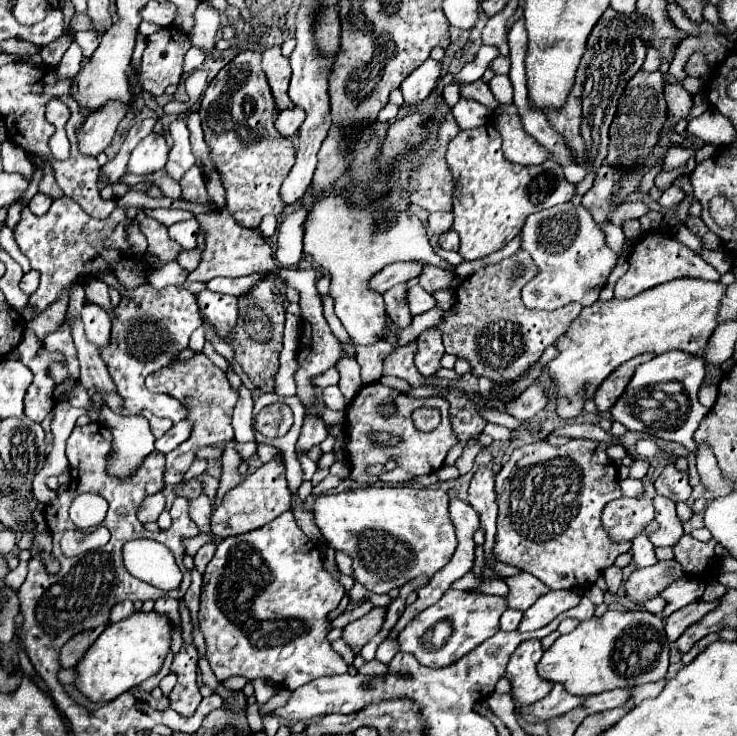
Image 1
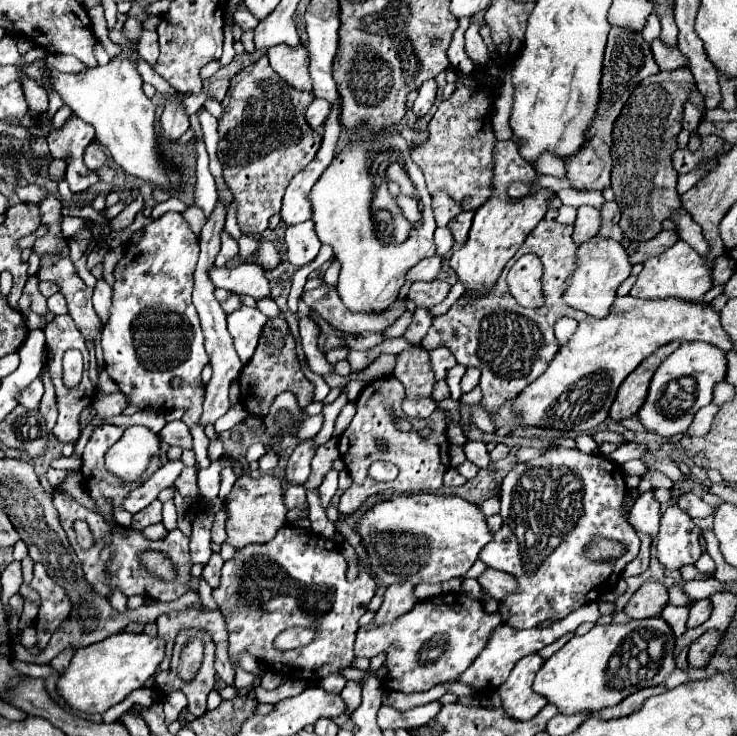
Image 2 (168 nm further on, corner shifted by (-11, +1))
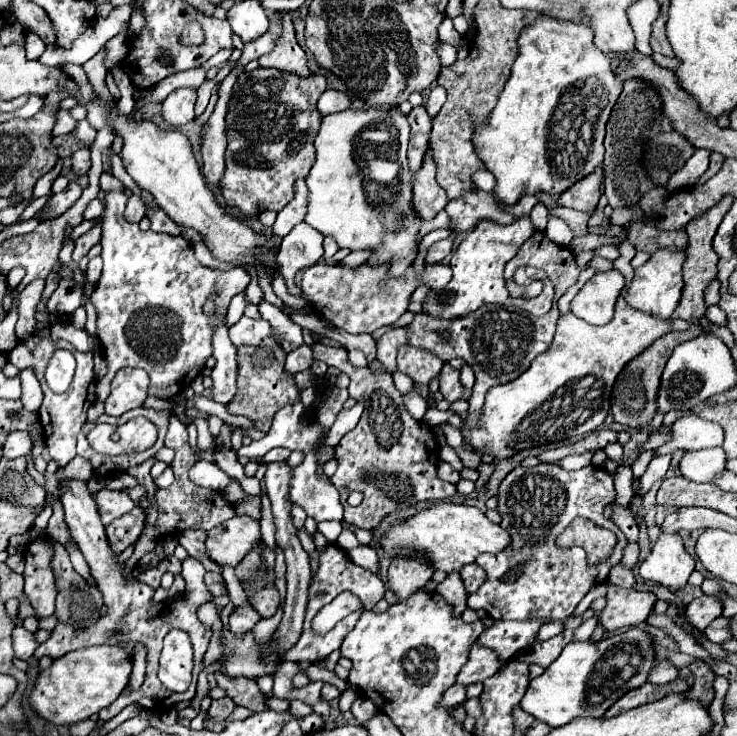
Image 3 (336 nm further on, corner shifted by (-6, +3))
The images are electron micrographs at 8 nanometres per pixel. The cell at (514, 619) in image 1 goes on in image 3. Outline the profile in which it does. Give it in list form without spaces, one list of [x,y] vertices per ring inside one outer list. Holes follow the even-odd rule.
[[[542,463],[538,467],[516,467],[500,485],[498,511],[502,515],[502,527],[510,533],[512,543],[502,553],[482,553],[476,563],[486,571],[482,587],[468,597],[470,609],[484,609],[492,619],[566,619],[584,595],[608,579],[610,569],[620,563],[622,549],[626,545],[624,533],[604,517],[604,507],[614,503],[616,489],[614,479],[602,467],[588,465],[578,471],[564,471],[554,463]],[[574,517],[586,517],[600,527],[616,533],[618,541],[612,555],[592,567],[578,567],[580,557],[568,555],[566,549],[556,545],[556,537],[570,525]]]

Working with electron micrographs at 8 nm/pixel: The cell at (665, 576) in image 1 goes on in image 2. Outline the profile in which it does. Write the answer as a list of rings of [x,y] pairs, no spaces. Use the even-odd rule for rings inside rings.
[[[649,579],[633,593],[629,603],[625,605],[625,613],[629,619],[661,615],[661,609],[667,605],[667,599],[667,587],[657,579]]]

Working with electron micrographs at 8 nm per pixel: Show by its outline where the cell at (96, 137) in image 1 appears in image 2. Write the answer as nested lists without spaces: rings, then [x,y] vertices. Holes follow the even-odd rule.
[[[91,141],[91,145],[87,145],[87,149],[85,149],[85,165],[89,167],[89,169],[99,169],[105,161],[107,161],[107,155],[105,155],[105,151],[103,151],[103,147],[99,145],[99,141]]]

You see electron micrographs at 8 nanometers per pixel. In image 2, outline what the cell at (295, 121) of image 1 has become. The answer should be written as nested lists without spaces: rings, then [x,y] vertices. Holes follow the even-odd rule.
[[[315,99],[309,107],[307,107],[307,113],[305,113],[305,119],[307,123],[311,125],[311,129],[317,129],[319,125],[323,125],[323,121],[327,119],[329,115],[329,103],[325,99]]]

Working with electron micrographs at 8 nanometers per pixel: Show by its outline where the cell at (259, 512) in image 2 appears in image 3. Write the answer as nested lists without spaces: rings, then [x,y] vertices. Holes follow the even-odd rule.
[[[242,515],[234,517],[206,535],[206,557],[218,565],[236,567],[260,539],[260,523]]]

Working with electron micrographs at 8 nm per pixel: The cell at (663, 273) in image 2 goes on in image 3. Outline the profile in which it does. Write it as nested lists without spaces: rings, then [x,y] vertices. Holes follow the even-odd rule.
[[[668,249],[656,251],[646,265],[642,265],[640,269],[634,271],[634,279],[632,279],[632,285],[626,295],[628,305],[632,305],[638,311],[650,313],[658,319],[668,319],[672,315],[672,311],[676,309],[680,295],[682,295],[682,287],[684,287],[682,263],[684,263],[684,259],[686,259],[686,255],[682,251],[668,251]]]

